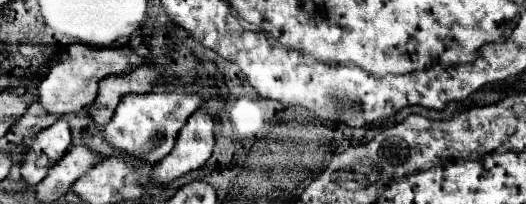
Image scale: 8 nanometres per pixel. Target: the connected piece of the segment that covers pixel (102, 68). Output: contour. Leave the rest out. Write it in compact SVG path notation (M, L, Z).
M72 44L68 46L68 52L60 56L60 60L48 70L48 74L38 82L38 102L48 110L50 114L64 116L70 112L78 112L80 108L88 106L94 102L96 92L98 92L98 82L106 76L116 76L116 74L128 74L136 66L140 66L144 58L136 56L132 50L120 50L120 48L102 48L94 50L84 44Z

